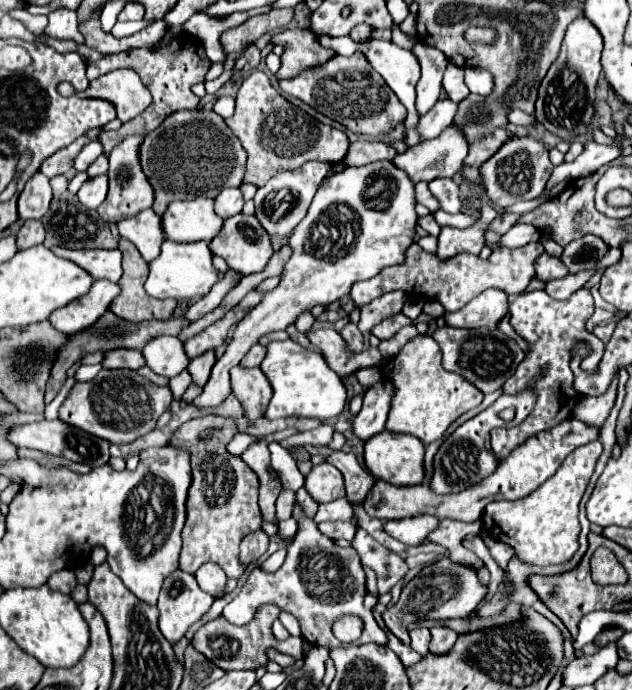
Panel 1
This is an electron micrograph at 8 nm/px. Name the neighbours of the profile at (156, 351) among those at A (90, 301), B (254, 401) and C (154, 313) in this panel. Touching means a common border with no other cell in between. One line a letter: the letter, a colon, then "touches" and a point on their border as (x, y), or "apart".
A: apart
B: apart
C: apart

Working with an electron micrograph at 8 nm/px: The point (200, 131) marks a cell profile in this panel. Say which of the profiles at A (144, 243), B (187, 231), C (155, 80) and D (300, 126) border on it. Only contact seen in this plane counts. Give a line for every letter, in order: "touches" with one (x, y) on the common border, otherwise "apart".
A: touches (155, 211)
B: touches (185, 200)
C: touches (169, 115)
D: touches (241, 145)

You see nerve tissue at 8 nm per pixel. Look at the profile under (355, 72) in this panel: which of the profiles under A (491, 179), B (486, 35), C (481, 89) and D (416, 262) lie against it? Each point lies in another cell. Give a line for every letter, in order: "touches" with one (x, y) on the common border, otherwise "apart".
A: apart
B: apart
C: apart
D: apart

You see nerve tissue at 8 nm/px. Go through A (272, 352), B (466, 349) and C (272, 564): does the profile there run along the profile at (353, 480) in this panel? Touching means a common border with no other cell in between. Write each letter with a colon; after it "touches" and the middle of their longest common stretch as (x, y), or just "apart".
A: apart
B: apart
C: apart

